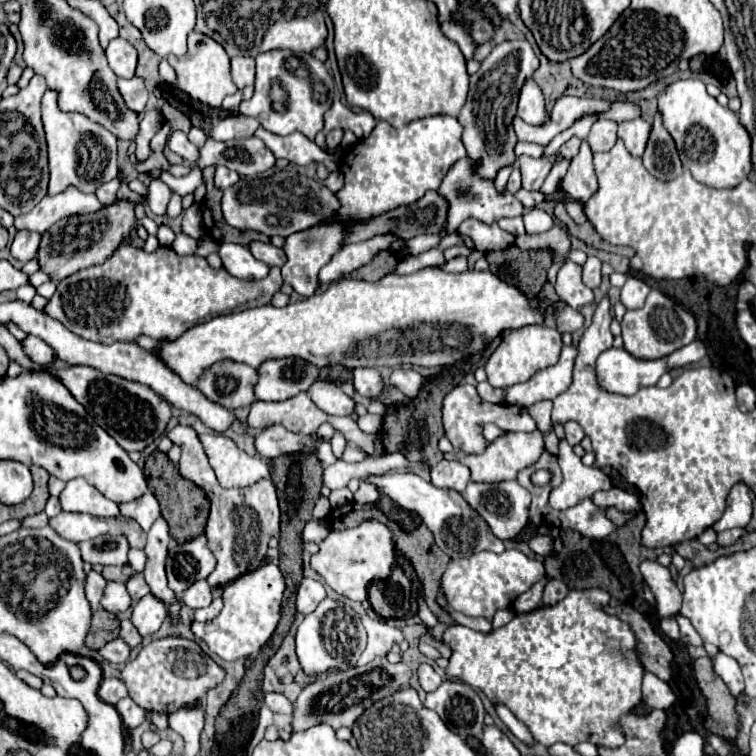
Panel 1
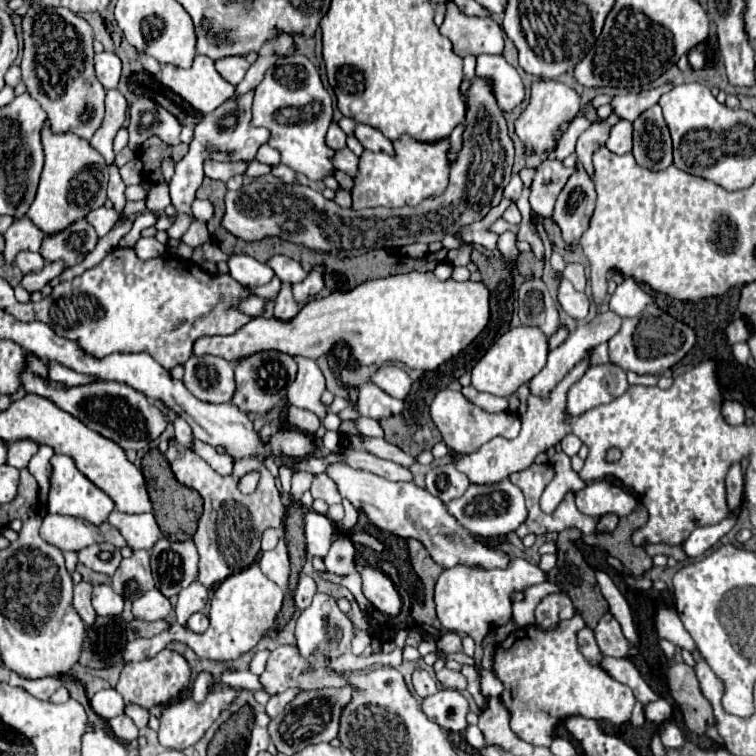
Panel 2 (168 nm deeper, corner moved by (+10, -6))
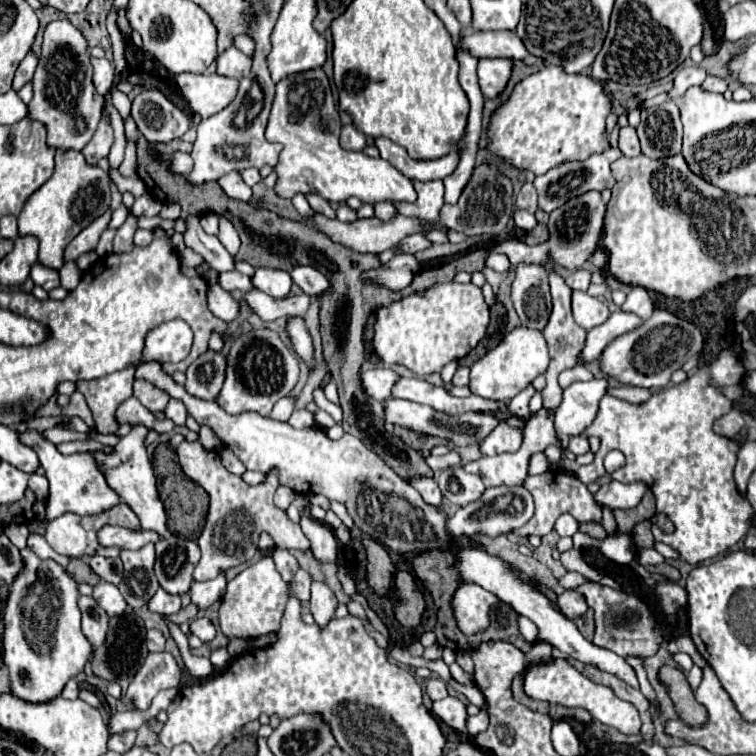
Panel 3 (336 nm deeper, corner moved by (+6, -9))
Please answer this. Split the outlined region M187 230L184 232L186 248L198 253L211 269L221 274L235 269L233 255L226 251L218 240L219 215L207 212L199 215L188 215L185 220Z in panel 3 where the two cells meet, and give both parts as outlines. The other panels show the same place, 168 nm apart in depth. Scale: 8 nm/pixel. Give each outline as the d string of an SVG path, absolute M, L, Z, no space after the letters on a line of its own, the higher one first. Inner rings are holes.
M207 212L198 216L199 226L202 227L204 232L209 233L211 236L219 235L219 215Z
M188 215L185 220L187 230L184 232L184 241L186 248L190 248L194 253L198 253L206 261L211 269L215 269L221 274L223 271L232 271L235 269L235 260L233 255L226 251L224 245L218 240L218 236L211 236L204 232L199 226L198 215Z

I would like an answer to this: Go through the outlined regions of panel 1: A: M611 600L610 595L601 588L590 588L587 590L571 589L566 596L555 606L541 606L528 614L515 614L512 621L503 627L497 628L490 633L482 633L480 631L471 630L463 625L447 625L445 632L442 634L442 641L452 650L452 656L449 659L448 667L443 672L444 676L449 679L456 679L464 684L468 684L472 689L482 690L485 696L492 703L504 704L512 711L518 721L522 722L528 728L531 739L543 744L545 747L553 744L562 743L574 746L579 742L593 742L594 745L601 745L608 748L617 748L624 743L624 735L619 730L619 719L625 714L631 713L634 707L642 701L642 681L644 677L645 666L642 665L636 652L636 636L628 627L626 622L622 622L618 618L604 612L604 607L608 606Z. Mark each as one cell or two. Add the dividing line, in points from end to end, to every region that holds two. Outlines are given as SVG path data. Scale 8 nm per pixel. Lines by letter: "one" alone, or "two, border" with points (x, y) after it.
A: one

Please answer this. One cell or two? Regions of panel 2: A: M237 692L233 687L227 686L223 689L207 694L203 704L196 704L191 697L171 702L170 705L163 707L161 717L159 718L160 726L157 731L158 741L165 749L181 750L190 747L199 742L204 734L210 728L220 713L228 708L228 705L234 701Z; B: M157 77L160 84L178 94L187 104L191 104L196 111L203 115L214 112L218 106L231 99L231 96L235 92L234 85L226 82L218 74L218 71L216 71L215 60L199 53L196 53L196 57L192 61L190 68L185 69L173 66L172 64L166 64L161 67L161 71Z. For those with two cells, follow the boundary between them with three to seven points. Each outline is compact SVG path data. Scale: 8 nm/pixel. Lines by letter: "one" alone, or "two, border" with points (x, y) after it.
A: one
B: one

